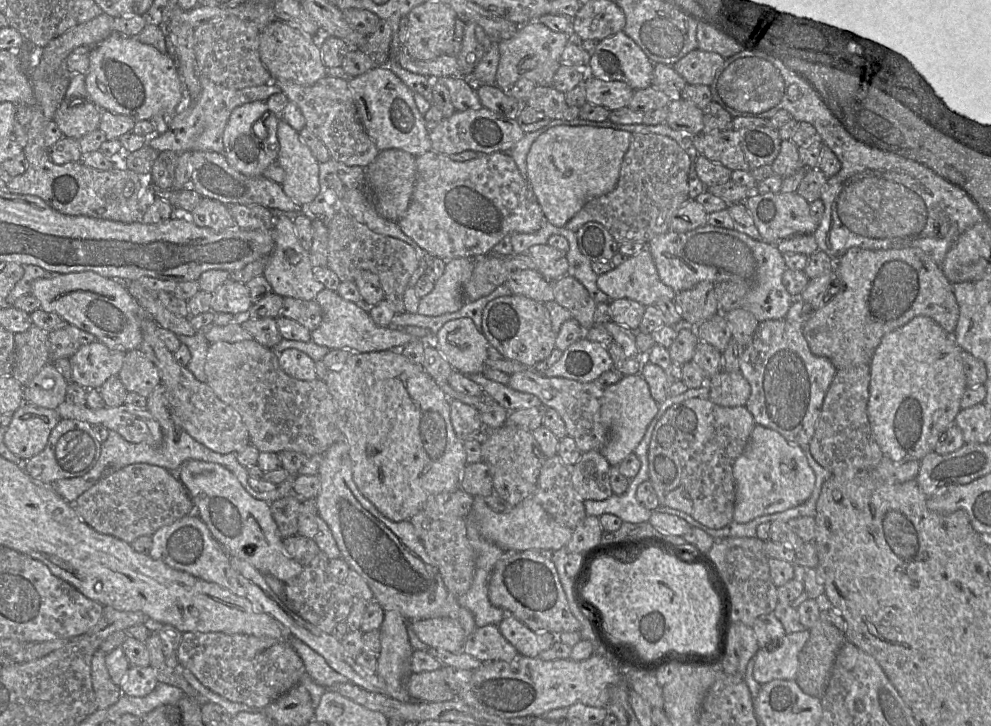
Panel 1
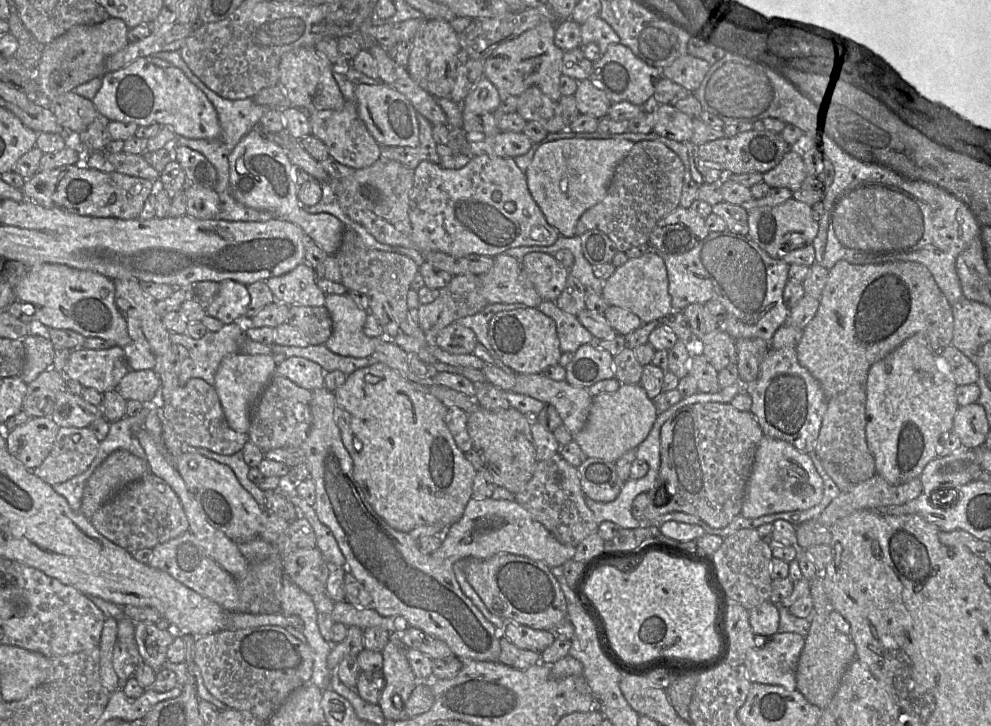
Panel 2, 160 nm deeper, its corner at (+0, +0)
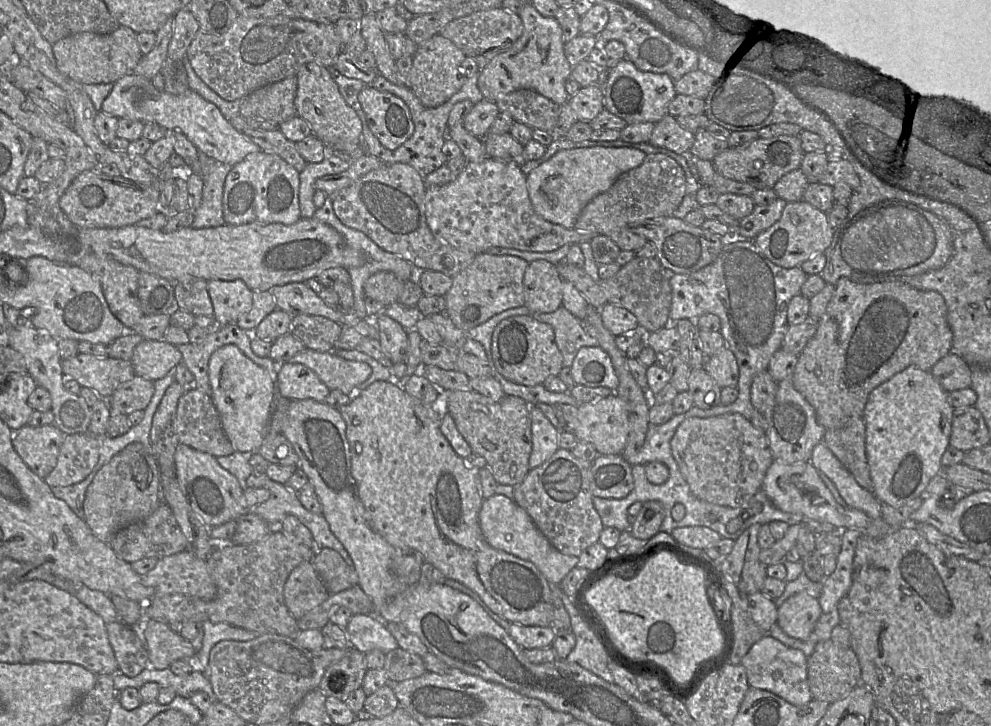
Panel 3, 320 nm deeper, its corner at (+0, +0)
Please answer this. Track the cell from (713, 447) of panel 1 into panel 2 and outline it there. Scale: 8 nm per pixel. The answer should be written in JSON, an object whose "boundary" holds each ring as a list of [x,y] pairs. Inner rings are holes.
{"boundary":[[[717,402],[696,403],[679,409],[661,428],[660,434],[660,468],[657,479],[651,490],[648,491],[648,505],[644,510],[641,527],[649,527],[656,523],[658,517],[672,512],[684,512],[698,517],[710,527],[719,529],[726,527],[738,514],[741,514],[746,484],[751,474],[755,453],[764,433],[760,428],[757,419],[750,412],[742,412],[731,404]]]}

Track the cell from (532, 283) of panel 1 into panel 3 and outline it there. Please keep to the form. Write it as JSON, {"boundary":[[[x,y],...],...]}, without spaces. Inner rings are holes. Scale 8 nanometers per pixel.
{"boundary":[[[479,253],[467,268],[453,277],[452,287],[445,295],[445,314],[458,328],[468,332],[505,310],[524,306],[524,275],[528,265],[516,256]]]}

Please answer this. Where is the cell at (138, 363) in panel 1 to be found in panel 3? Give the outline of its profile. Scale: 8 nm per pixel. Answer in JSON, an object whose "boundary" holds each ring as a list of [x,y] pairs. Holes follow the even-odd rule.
{"boundary":[[[136,375],[121,384],[110,399],[114,412],[129,415],[137,410],[145,410],[154,395],[154,382]]]}

